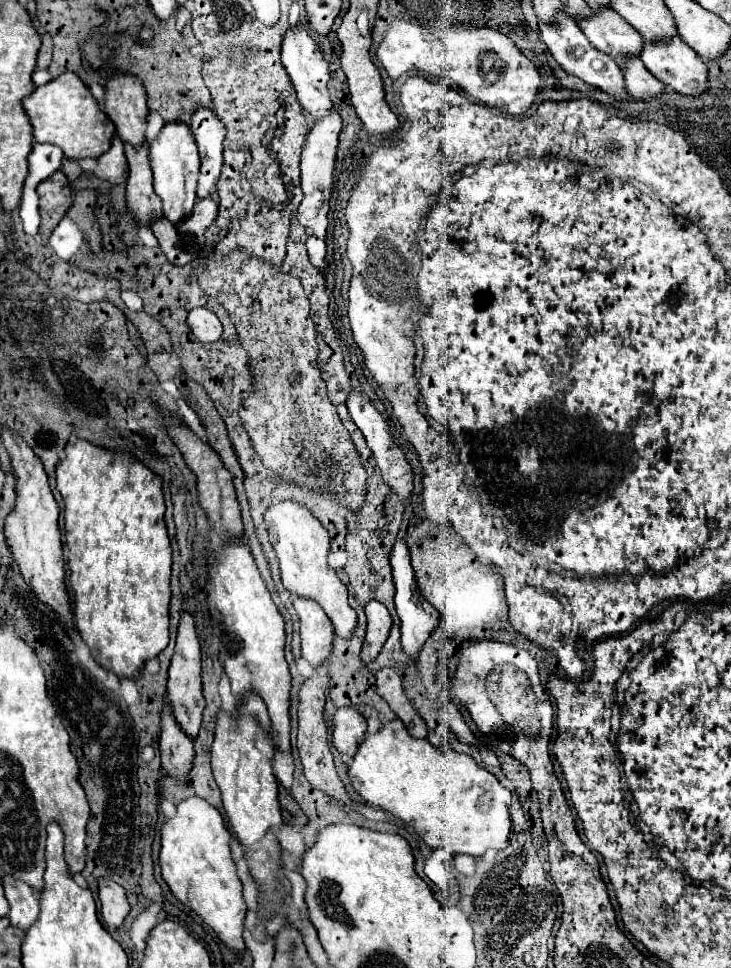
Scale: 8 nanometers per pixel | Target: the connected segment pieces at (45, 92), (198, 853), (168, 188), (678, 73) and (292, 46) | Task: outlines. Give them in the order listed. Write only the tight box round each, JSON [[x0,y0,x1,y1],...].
[[23,72,115,160],[161,796,247,952],[149,122,201,224],[639,36,707,94],[281,22,331,120]]

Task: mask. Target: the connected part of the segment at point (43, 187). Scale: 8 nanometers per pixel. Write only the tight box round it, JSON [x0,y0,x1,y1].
[37,170,71,242]

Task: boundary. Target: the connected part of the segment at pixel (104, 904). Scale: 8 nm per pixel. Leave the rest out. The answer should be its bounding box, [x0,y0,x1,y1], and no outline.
[99,880,129,930]

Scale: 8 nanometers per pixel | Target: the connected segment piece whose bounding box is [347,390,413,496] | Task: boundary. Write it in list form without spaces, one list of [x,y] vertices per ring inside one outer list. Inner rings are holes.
[[[355,390],[349,392],[349,396],[347,396],[347,408],[349,408],[351,420],[353,420],[353,422],[357,424],[357,428],[363,432],[363,436],[365,436],[365,440],[367,440],[367,446],[373,450],[375,460],[377,460],[377,466],[381,468],[383,480],[385,480],[399,496],[409,496],[411,490],[413,490],[413,484],[411,484],[411,480],[413,480],[413,470],[411,470],[411,466],[407,464],[403,450],[395,444],[387,420],[379,414],[379,410],[373,406],[373,402],[371,402],[363,392],[355,392]]]

